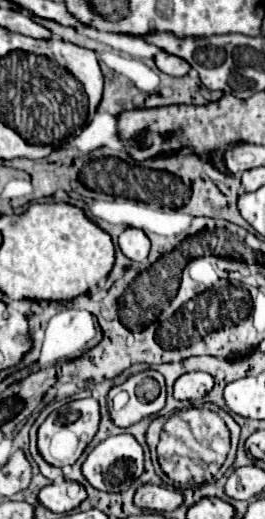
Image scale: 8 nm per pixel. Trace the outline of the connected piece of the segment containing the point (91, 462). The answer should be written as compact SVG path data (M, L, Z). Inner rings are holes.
M131 434L109 436L97 444L83 462L83 476L101 492L125 492L143 472L143 448Z

